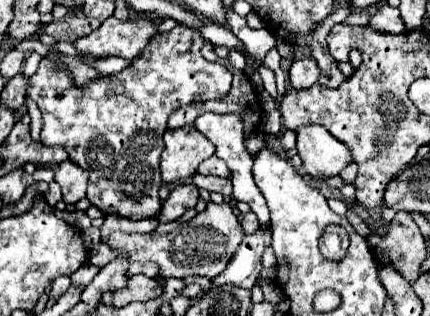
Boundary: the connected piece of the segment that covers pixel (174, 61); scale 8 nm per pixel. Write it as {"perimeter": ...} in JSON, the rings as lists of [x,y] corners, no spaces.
{"perimeter":[[[178,24],[178,26],[172,28],[170,32],[158,32],[158,34],[150,40],[150,44],[146,46],[146,50],[144,50],[138,58],[134,58],[132,64],[130,64],[126,70],[122,70],[122,72],[118,72],[118,74],[114,74],[114,76],[94,78],[94,80],[88,82],[86,86],[76,86],[76,84],[72,82],[70,70],[64,68],[64,66],[58,66],[58,56],[60,56],[62,52],[58,52],[58,50],[54,48],[54,46],[56,46],[56,38],[40,32],[40,42],[42,42],[44,46],[50,46],[50,48],[48,48],[46,56],[42,58],[36,74],[30,78],[30,90],[28,90],[26,94],[28,94],[30,100],[34,100],[34,102],[38,104],[38,108],[40,108],[40,112],[42,112],[42,124],[44,124],[44,126],[42,126],[42,144],[44,144],[44,146],[62,146],[62,148],[68,152],[68,158],[70,158],[72,162],[76,162],[80,168],[84,168],[84,170],[90,172],[88,196],[86,196],[86,198],[88,198],[96,208],[100,208],[106,216],[108,216],[108,214],[118,214],[118,216],[128,218],[128,220],[158,218],[158,214],[160,214],[160,210],[162,210],[162,202],[160,202],[160,198],[158,198],[158,190],[160,190],[160,186],[162,186],[162,178],[160,178],[160,154],[162,154],[162,150],[164,150],[164,140],[162,140],[162,136],[164,136],[164,132],[166,132],[166,120],[168,120],[168,116],[170,116],[174,110],[178,110],[180,106],[184,106],[184,104],[192,104],[192,102],[198,102],[198,100],[220,100],[220,98],[224,98],[224,96],[228,94],[228,90],[230,90],[232,72],[230,72],[226,66],[222,66],[222,64],[204,60],[202,54],[200,54],[200,48],[204,46],[202,34],[200,34],[198,30],[192,30],[192,28],[184,26],[184,24]]]}

